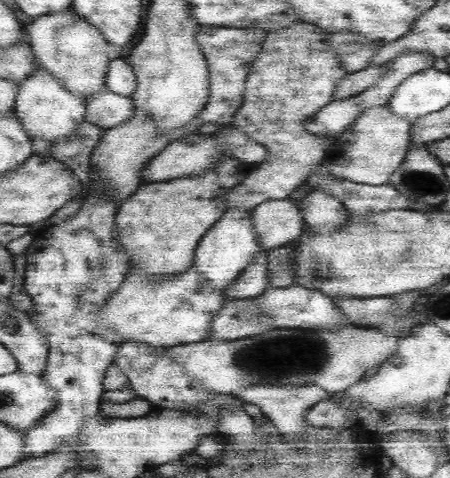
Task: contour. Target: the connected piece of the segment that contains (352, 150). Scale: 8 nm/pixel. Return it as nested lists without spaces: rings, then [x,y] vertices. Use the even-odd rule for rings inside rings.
[[[389,106],[367,110],[353,124],[353,128],[349,132],[345,132],[337,138],[337,144],[321,160],[325,166],[325,168],[321,166],[321,172],[323,174],[327,172],[333,178],[351,180],[357,184],[371,184],[371,186],[391,184],[391,176],[401,168],[409,150],[413,148],[411,128],[413,128],[413,124],[391,114]]]

